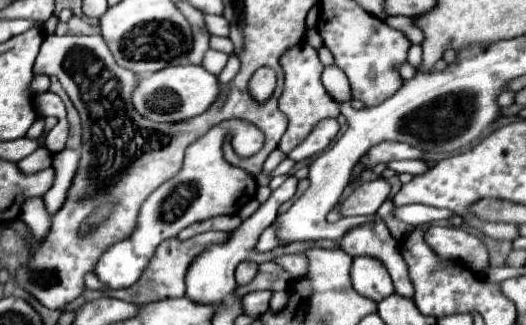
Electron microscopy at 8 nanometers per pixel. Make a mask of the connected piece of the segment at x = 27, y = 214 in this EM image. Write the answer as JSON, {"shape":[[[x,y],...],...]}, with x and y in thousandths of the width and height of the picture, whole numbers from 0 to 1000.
{"shape":[[[80,606],[49,612],[46,631],[42,631],[38,674],[65,711],[65,735],[68,742],[76,742],[91,717],[91,705],[95,705],[95,662],[87,655]]]}

